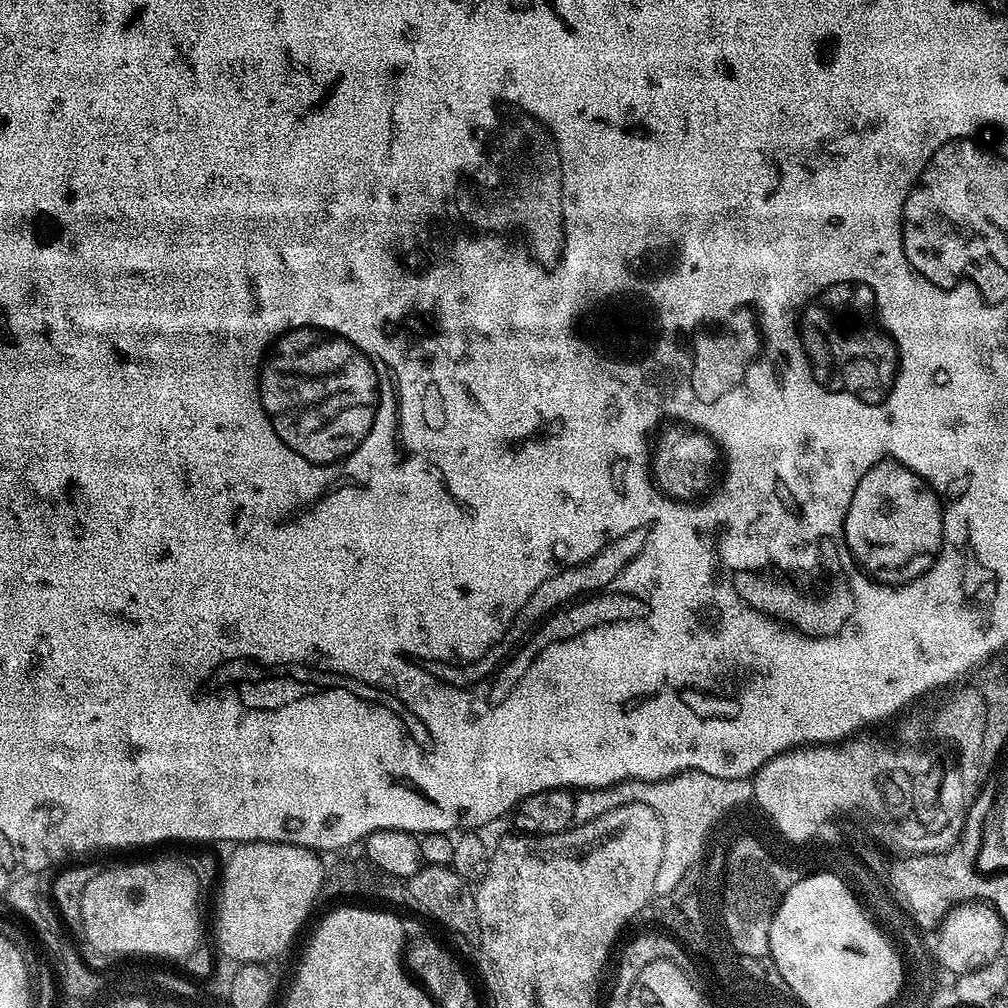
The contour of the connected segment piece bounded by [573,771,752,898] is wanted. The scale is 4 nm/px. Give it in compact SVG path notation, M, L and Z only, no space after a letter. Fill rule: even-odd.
M680 772L668 780L623 780L605 788L582 788L575 793L573 821L576 824L594 822L594 818L602 818L610 810L618 810L620 806L630 806L630 802L651 804L657 812L663 813L665 827L668 827L669 840L667 851L658 865L658 875L654 878L654 890L660 897L681 882L693 865L700 842L703 840L705 828L724 809L736 801L744 800L749 794L751 779L723 780L701 772Z

